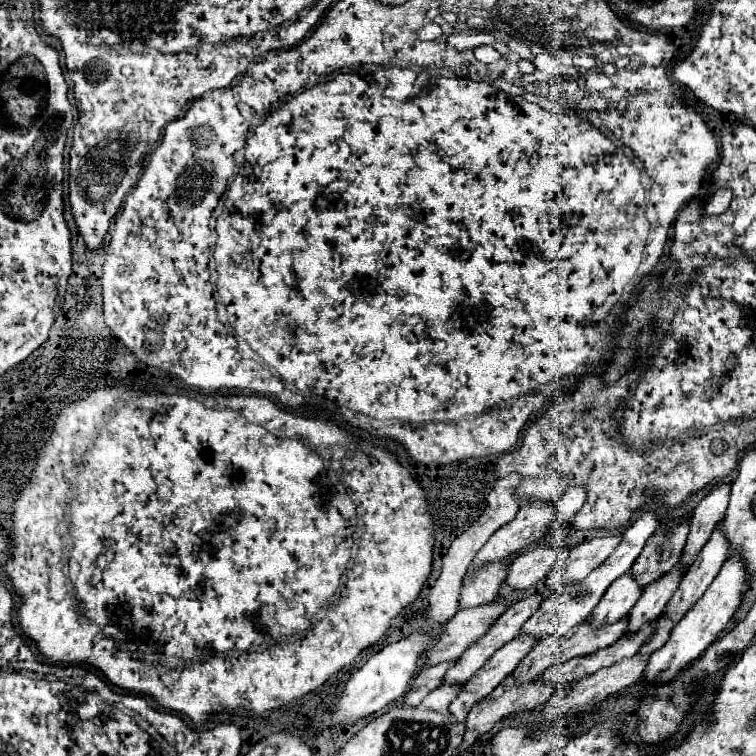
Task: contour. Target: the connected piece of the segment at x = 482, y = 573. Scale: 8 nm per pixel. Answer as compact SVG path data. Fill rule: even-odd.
M490 561L482 567L476 569L476 573L468 575L464 579L462 587L462 597L460 597L460 607L476 607L482 603L488 603L498 597L498 591L504 583L504 577L508 575L508 561Z

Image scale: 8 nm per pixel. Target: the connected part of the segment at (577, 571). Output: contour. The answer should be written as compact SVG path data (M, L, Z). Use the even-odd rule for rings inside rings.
M614 533L614 535L584 541L572 547L568 559L558 561L552 567L552 571L548 573L546 585L550 589L560 589L572 581L584 579L588 573L592 573L598 565L602 565L608 559L608 555L618 547L620 541L622 541L622 535Z

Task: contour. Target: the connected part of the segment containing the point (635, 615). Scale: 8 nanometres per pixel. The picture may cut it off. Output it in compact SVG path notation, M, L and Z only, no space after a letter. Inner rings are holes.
M678 561L678 565L668 575L662 575L658 581L650 583L648 587L644 587L642 597L638 599L638 603L630 611L630 617L628 617L630 625L628 625L626 635L636 633L640 625L656 619L660 615L660 611L664 611L664 607L672 599L674 591L678 589L682 577L684 577L684 567Z

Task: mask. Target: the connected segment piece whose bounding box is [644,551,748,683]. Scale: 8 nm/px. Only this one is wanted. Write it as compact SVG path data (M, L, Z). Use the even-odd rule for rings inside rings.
M738 551L734 555L730 555L726 559L726 563L722 565L720 573L716 575L716 579L712 581L712 585L704 591L704 595L698 599L696 607L690 607L686 611L686 615L674 625L672 633L670 633L670 639L668 643L656 651L652 657L650 657L650 663L648 663L648 671L644 671L644 677L646 681L650 683L664 683L664 681L670 681L674 679L674 675L684 667L688 665L690 661L698 659L706 647L716 639L716 635L728 625L728 621L732 619L734 611L738 609L740 601L742 601L742 589L744 589L744 583L746 583L746 575L748 575L748 565L746 565L746 559L744 555Z

